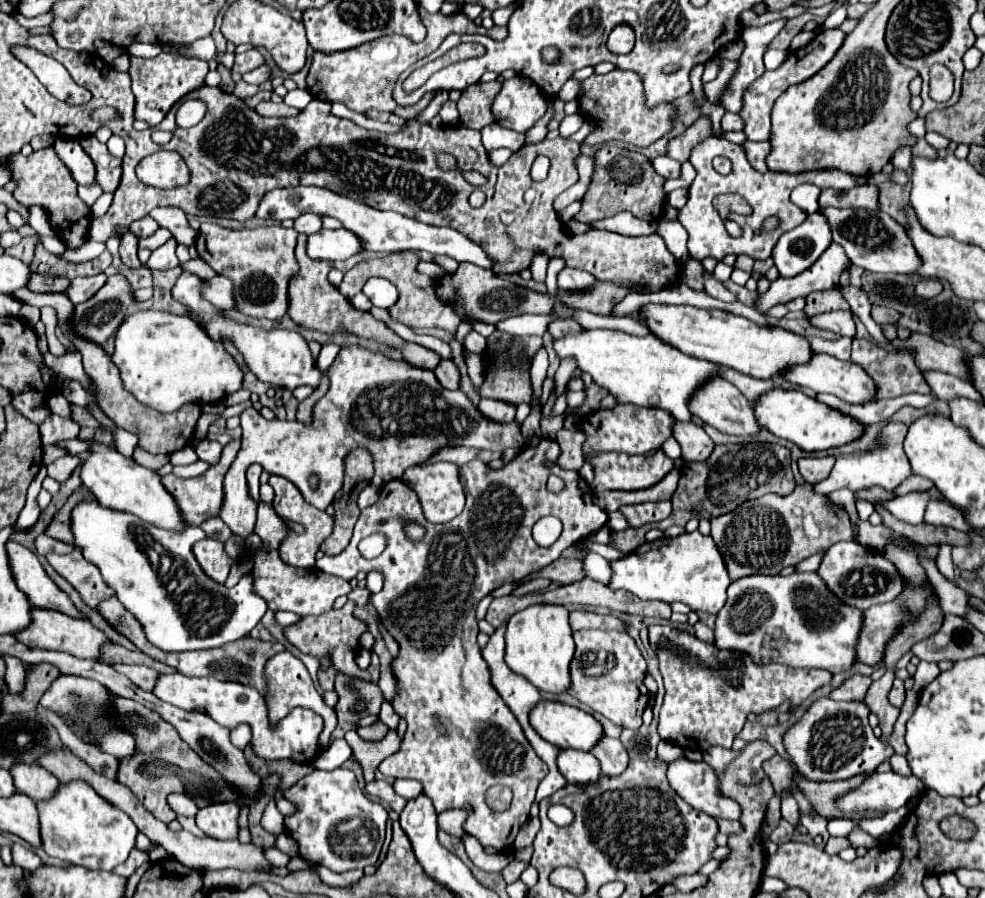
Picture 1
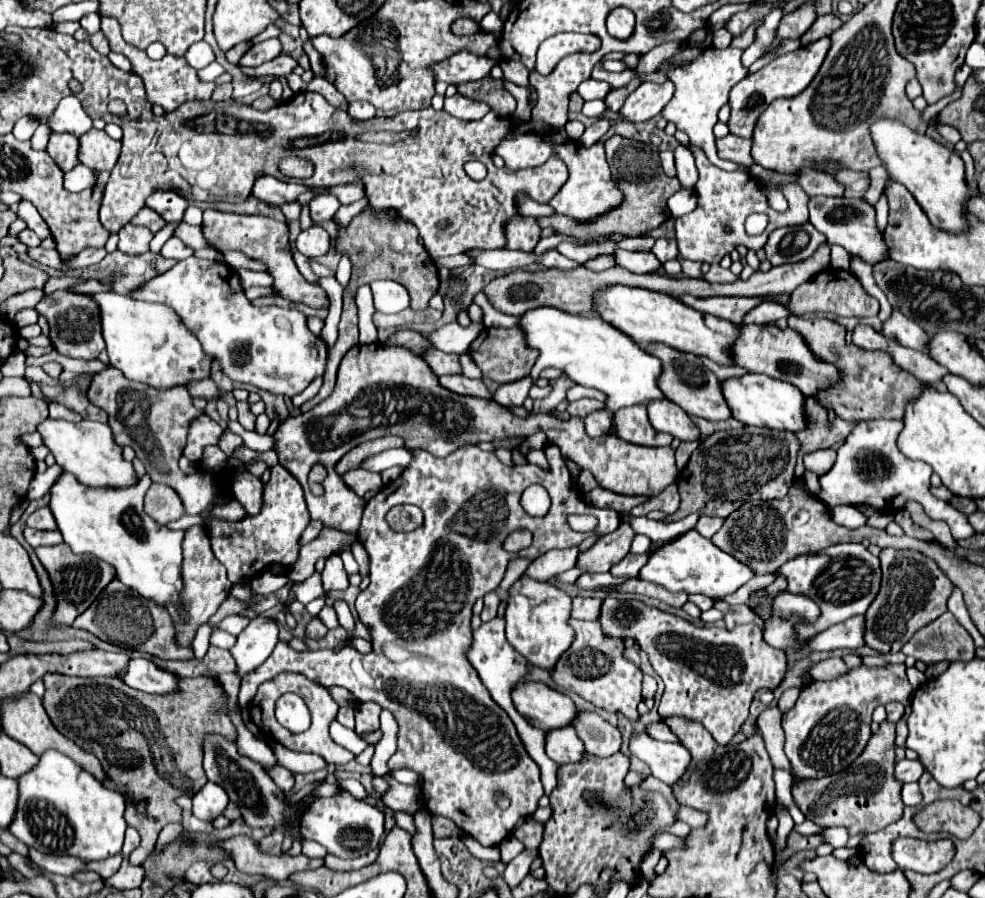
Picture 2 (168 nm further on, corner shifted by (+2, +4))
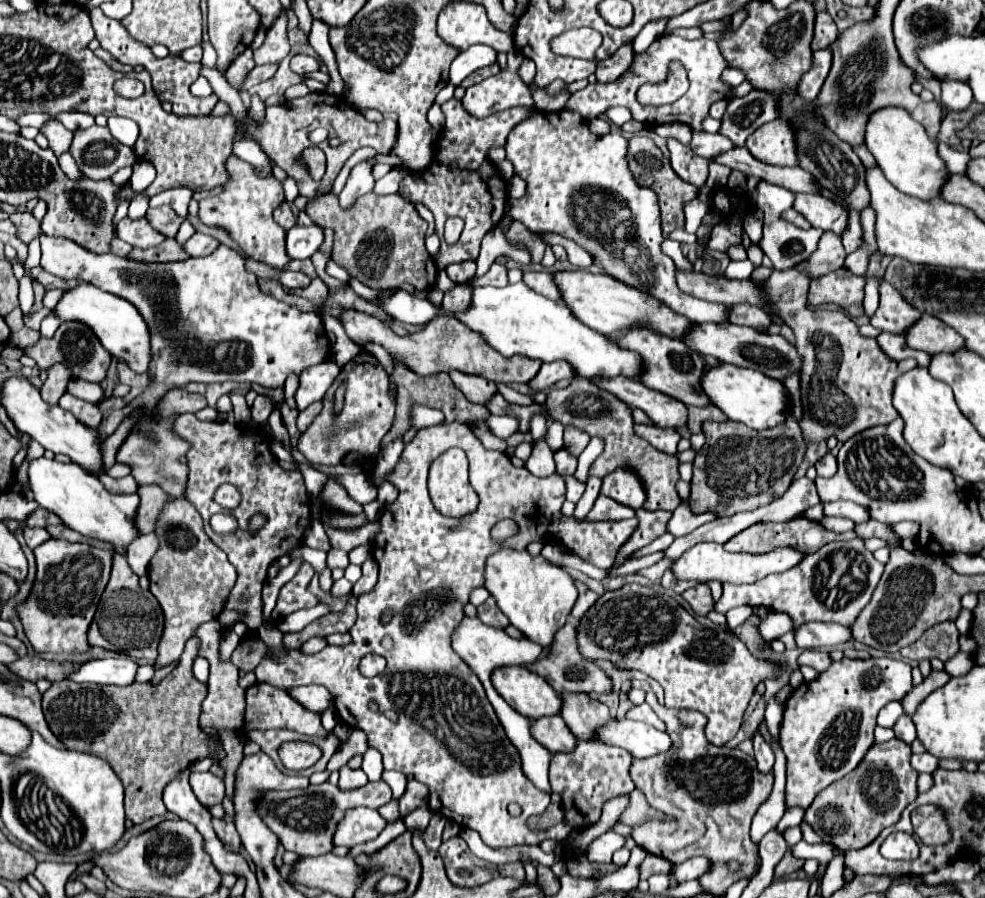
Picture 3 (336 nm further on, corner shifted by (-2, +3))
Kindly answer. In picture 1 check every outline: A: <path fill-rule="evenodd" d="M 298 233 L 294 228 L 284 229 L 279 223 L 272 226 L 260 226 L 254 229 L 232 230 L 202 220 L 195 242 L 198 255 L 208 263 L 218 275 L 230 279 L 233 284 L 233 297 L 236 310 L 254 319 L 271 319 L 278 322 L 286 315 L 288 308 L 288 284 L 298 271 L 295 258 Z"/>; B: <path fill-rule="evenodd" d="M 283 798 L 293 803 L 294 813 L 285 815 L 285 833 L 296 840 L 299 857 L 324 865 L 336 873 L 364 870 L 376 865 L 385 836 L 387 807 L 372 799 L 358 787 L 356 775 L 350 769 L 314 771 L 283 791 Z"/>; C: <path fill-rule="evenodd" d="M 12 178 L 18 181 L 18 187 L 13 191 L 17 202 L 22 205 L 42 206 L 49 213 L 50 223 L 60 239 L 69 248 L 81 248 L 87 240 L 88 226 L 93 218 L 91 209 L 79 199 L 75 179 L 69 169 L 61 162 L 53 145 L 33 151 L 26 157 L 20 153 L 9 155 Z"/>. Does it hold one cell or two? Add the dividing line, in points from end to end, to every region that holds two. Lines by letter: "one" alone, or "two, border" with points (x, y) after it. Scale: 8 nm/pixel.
A: one
B: one
C: one

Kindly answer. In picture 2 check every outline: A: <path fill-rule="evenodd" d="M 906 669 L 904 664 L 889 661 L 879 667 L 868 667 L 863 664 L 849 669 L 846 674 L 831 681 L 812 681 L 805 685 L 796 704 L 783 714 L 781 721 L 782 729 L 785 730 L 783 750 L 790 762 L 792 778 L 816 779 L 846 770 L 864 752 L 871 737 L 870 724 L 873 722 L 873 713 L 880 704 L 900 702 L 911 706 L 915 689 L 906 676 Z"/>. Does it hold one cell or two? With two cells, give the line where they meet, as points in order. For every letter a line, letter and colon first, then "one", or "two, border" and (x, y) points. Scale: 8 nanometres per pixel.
A: one

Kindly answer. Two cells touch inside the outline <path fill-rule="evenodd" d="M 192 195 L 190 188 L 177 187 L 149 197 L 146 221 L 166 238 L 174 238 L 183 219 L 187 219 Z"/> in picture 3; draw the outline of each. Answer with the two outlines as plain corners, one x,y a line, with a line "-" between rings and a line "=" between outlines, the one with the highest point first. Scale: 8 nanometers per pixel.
169,188
163,190
155,196
149,197
149,208
157,208
159,206
170,206
178,216
187,219
189,202
192,200
193,191
190,188
=
167,205
157,208
148,207
145,217
146,221
150,223
150,226
166,238
174,238
183,221
183,219

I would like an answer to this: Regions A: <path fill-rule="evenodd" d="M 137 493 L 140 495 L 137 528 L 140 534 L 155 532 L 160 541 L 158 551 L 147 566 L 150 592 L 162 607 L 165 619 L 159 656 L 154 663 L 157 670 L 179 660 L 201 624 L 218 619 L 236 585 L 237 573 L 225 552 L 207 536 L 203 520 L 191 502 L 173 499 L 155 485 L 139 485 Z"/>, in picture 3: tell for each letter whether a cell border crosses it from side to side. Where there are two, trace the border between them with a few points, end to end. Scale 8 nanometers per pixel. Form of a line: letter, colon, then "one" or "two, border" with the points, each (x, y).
A: two, border (173, 500), (157, 518), (155, 531)

